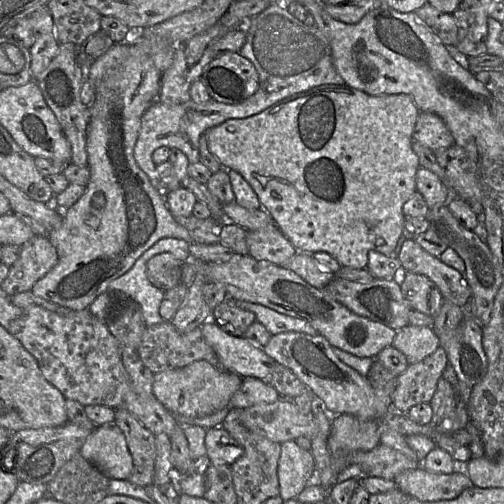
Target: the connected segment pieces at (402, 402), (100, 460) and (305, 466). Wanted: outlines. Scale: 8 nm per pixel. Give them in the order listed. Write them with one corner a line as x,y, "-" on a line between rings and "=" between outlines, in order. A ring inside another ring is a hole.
440,346
420,362
409,364
405,372
397,376
392,406
401,413
420,403
429,403
435,394
437,383
449,361
=
116,425
97,426
80,453
110,480
127,480
134,467
126,438
=
295,441
281,443
277,475
279,496
284,500
297,499
301,491
314,480
314,457

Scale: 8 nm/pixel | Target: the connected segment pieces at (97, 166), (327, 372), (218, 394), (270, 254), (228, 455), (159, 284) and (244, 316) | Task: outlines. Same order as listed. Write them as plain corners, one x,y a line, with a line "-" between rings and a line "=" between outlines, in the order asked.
126,41
130,44
128,51
128,56
123,64
120,66
120,70
115,76
106,76
106,78
98,82
98,87
96,87
96,96
91,104
91,119
87,128
87,155
88,155
88,165
87,168
90,173
90,179
86,186
84,194
79,198
79,200
72,205
70,208
62,212
63,222
60,228
50,231
47,236
51,243
55,246
58,254
57,264
40,280
38,280
32,287
31,292
43,298
44,300
57,304
72,311
86,310
90,304
102,293
108,291
109,284
116,280
117,278
128,272
138,258
152,247
156,242
163,238
177,238
185,240
192,243
191,232
187,230
184,226
179,224
175,216
169,210
165,201
165,192
148,177
148,175
139,167
134,158
134,148
139,136
141,128
142,116
149,108
149,106
157,101
157,96
160,89
162,73
156,68
152,56
159,50
175,45
171,41
=
282,332
272,335
263,351
276,363
290,369
322,401
330,415
350,414
360,420
375,419
375,392
370,382
366,376
343,363
323,336
=
200,360
182,368
155,374
152,389
154,397
172,415
198,418
230,406
231,398
242,383
243,378
239,375
=
274,224
247,232
248,255
258,261
282,265
297,254
290,240
=
221,427
209,428
205,435
206,457
214,464
233,464
243,454
242,446
=
171,253
156,255
147,262
147,278
155,287
167,291
181,283
183,264
=
226,299
212,310
211,320
225,332
243,337
247,328
256,322
256,316
239,307
235,300

